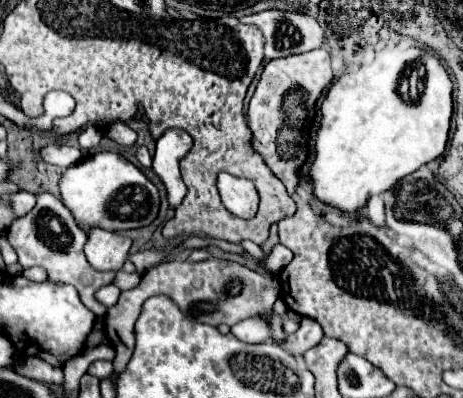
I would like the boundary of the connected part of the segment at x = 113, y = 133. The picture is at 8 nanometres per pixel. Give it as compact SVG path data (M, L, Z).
M113 122L111 126L105 128L105 134L109 138L113 138L117 144L121 146L133 146L137 142L138 134L135 130L131 130L127 124L123 122Z

